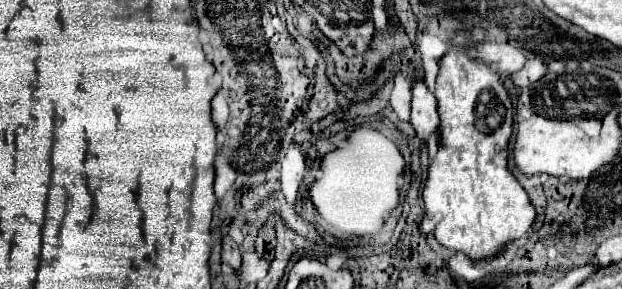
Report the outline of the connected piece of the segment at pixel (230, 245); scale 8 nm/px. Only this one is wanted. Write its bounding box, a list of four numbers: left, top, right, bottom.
[222,236,240,270]

